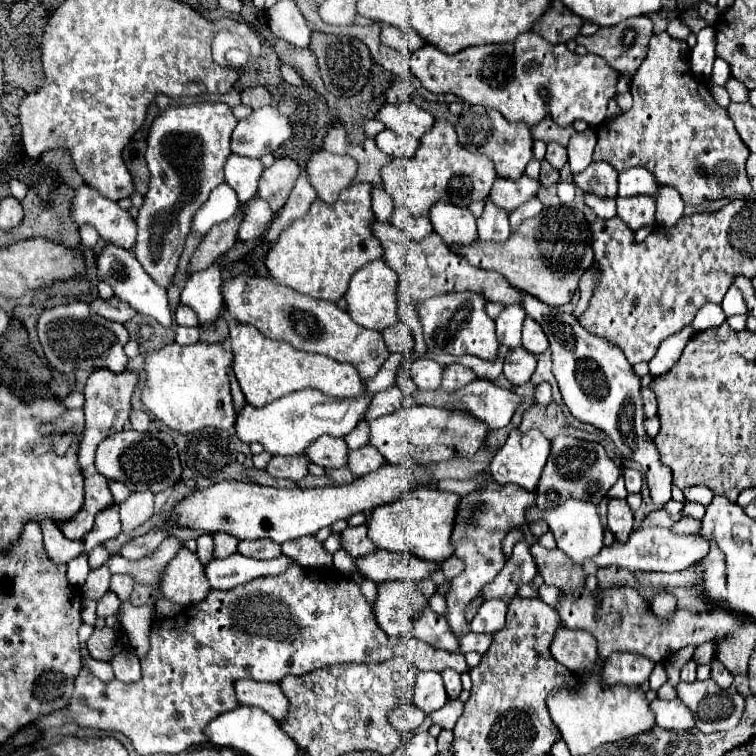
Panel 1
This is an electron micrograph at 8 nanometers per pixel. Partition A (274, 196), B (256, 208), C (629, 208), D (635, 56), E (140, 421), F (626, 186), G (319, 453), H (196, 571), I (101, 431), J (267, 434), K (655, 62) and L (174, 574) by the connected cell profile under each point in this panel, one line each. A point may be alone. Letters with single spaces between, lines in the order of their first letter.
A
B
C
D
E
F
G
H L
I
J
K

